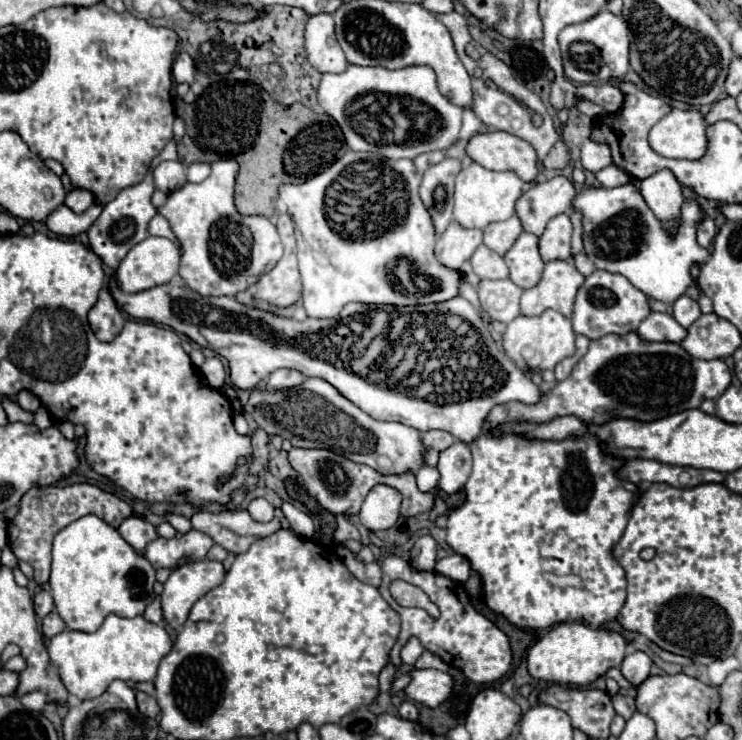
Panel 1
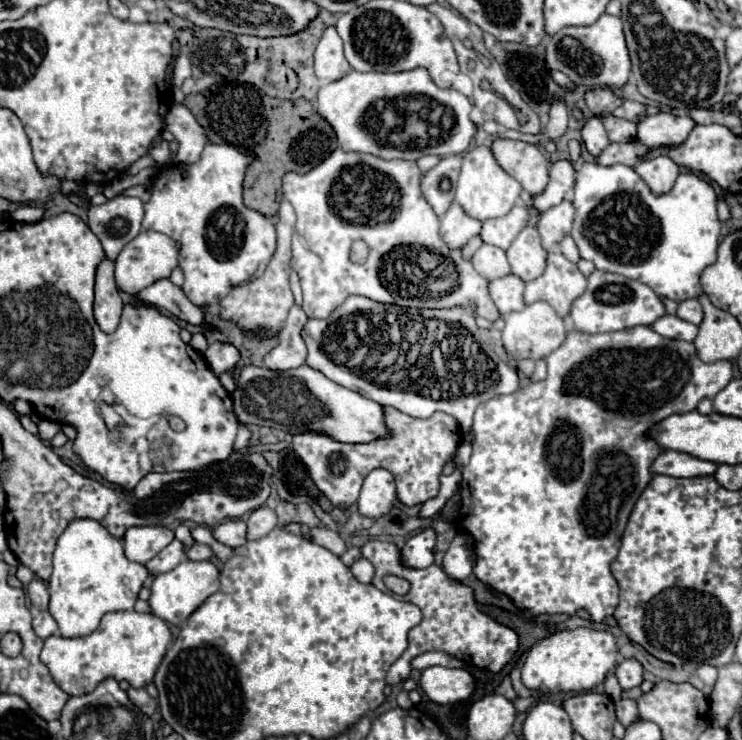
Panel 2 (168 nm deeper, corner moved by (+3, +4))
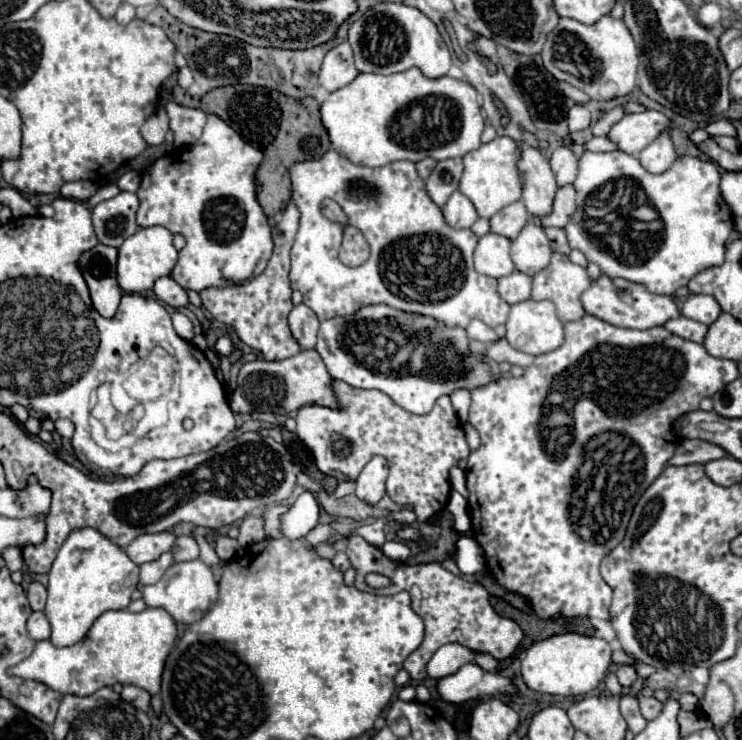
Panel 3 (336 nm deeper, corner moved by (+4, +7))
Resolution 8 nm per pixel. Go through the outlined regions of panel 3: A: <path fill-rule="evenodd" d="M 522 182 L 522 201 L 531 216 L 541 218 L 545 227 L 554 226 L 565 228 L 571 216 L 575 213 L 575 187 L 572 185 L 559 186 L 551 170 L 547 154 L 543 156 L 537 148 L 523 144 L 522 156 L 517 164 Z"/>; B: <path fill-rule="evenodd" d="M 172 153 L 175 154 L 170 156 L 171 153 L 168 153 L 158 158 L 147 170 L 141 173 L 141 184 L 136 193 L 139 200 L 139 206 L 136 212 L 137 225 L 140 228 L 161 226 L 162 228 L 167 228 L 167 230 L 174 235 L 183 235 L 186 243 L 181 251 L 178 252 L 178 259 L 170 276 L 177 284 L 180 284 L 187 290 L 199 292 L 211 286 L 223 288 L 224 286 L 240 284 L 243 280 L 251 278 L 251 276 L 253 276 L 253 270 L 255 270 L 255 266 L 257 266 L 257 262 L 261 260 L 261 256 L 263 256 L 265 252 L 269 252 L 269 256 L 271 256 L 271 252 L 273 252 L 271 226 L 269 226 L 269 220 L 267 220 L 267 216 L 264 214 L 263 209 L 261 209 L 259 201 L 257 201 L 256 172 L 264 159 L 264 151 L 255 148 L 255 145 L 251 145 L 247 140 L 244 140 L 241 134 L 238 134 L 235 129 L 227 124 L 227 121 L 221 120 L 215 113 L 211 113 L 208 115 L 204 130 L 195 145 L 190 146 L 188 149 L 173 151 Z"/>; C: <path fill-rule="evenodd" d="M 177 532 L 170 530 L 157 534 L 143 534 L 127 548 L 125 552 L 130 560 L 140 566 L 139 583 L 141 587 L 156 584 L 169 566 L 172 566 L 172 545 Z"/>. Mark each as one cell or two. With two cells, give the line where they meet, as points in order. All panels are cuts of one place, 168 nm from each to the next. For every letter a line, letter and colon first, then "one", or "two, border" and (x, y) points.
A: two, border (560, 186), (555, 192), (551, 210), (541, 218)
B: one
C: two, border (170, 551), (164, 552), (157, 559), (145, 562), (140, 567)

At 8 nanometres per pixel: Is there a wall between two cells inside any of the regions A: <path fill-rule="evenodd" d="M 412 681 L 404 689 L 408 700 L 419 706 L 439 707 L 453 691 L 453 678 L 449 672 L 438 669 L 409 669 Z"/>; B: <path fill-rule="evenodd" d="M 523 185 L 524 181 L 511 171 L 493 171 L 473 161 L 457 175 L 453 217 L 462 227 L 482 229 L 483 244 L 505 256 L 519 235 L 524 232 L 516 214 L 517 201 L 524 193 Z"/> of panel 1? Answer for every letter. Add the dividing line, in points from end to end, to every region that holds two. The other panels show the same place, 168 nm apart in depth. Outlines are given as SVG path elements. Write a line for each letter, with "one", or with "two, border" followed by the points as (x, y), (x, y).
A: one
B: two, border (515, 214), (503, 220), (489, 222), (482, 229)

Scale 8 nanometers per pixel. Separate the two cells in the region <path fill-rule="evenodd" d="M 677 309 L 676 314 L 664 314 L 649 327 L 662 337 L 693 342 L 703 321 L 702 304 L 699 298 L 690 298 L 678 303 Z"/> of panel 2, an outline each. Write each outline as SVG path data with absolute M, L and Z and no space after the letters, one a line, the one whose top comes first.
M690 298L678 303L677 309L675 315L678 315L680 319L684 319L684 321L688 321L688 323L699 326L703 321L703 308L699 298Z
M664 314L656 319L652 325L649 325L649 327L652 328L656 334L662 335L662 337L688 342L693 342L699 328L693 323L688 323L688 321L680 319L680 317L675 314Z

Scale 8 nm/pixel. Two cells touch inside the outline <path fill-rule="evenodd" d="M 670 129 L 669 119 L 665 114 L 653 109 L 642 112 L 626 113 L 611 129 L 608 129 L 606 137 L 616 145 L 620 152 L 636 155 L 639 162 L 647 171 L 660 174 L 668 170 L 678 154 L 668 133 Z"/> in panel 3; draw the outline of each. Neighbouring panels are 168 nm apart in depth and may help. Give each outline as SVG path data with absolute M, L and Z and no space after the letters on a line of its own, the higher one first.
M653 109L642 112L626 113L611 129L606 137L616 145L620 152L639 155L659 133L670 129L669 119L665 114Z
M668 131L659 133L642 152L637 155L639 162L647 171L660 174L668 170L678 154Z

